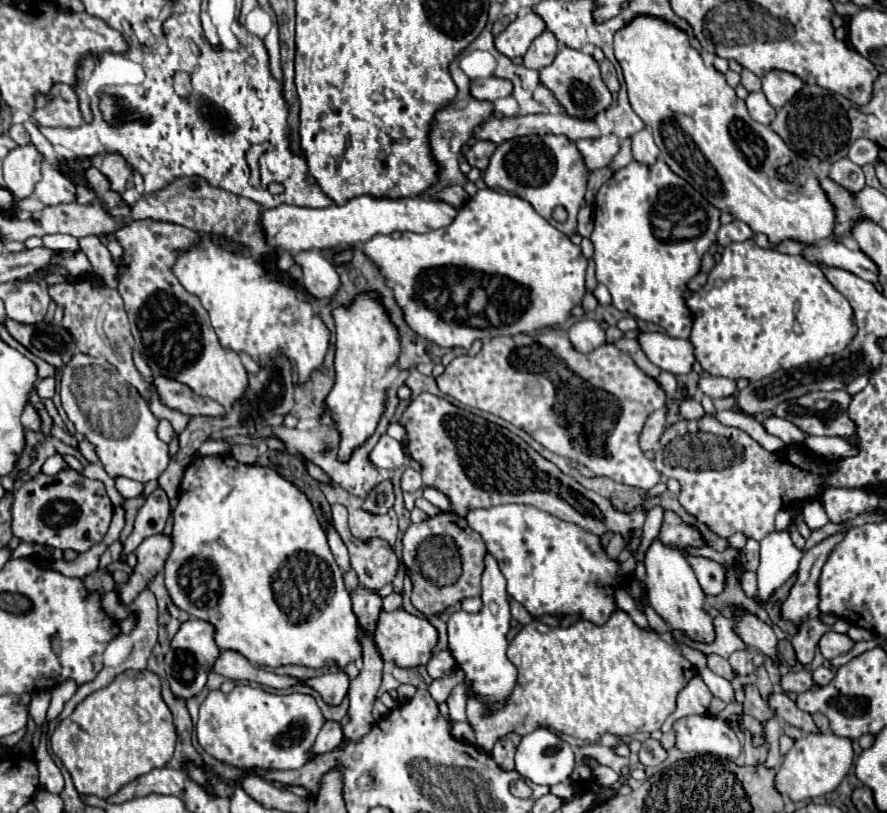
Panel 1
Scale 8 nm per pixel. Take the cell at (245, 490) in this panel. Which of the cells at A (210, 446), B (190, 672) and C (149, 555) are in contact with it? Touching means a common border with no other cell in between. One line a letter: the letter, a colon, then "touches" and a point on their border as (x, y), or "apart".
A: touches (213, 455)
B: touches (213, 628)
C: touches (168, 554)

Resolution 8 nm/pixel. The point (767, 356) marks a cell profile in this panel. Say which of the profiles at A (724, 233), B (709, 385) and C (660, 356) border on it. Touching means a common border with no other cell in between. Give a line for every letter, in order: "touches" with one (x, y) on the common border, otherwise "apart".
A: touches (738, 241)
B: touches (720, 376)
C: touches (692, 349)

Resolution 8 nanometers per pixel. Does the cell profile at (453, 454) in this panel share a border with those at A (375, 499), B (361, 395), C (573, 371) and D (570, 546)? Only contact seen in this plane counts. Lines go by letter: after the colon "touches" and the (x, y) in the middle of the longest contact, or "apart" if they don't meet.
A: apart
B: apart
C: touches (458, 404)
D: touches (538, 509)

